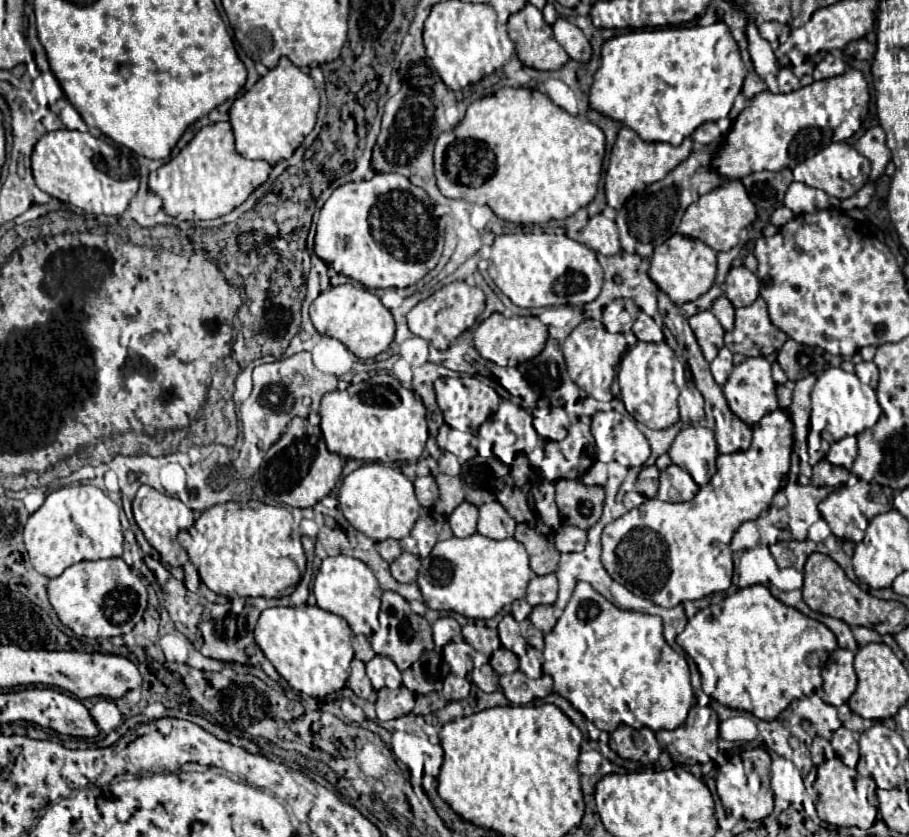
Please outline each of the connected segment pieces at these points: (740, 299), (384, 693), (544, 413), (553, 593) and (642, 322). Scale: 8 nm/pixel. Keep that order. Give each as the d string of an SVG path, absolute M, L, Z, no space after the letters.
M731 267L725 279L725 297L735 305L735 307L745 307L751 305L759 297L761 283L755 273L751 273L747 267Z
M403 685L397 689L379 689L375 707L379 721L391 721L411 713L411 709L415 707L415 695Z
M539 401L539 405L533 409L533 427L543 439L561 441L567 435L569 419L561 407L545 405L545 401Z
M543 575L543 577L533 577L527 587L527 603L529 605L553 605L557 599L557 577Z
M639 311L637 321L633 323L633 333L639 341L653 341L653 343L661 343L663 341L663 333L661 327L643 311Z

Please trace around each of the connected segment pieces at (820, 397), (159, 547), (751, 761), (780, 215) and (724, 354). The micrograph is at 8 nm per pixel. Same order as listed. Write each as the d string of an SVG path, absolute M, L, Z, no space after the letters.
M829 367L817 379L811 393L811 429L822 432L822 438L832 444L847 435L859 435L873 427L881 415L875 389L863 385L855 373L847 373L839 367Z
M141 485L135 499L133 499L133 515L135 515L135 521L139 525L139 529L143 531L145 539L149 541L149 545L161 555L161 559L171 565L171 567L181 567L183 563L187 563L187 553L185 549L177 543L177 533L185 527L191 527L193 525L193 511L181 503L179 499L175 497L167 497L163 493L159 493L157 489L153 487L147 487L147 485Z
M765 749L745 750L731 756L717 771L717 793L723 809L735 819L761 821L773 811L773 791L770 787L771 757Z
M779 207L779 209L771 215L771 223L777 225L777 227L781 227L781 225L785 225L785 221L791 221L793 217L795 217L795 213L793 213L791 209L787 209L787 207Z
M723 347L723 349L719 349L719 355L711 361L711 373L713 373L715 381L719 385L723 385L731 371L733 371L733 353L727 347Z

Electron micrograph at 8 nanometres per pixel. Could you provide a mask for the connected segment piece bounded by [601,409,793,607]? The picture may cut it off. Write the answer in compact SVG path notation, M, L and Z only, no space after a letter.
M775 409L767 413L757 425L753 425L753 441L747 451L719 455L717 473L699 493L687 503L665 503L657 497L647 499L637 509L627 511L623 517L615 519L603 529L603 551L601 561L605 571L623 587L627 587L637 597L649 599L659 607L675 607L683 601L703 599L711 593L725 591L731 585L733 577L733 559L729 541L743 521L757 519L763 511L769 509L773 495L781 489L783 477L789 473L789 457L793 445L793 423L787 409Z

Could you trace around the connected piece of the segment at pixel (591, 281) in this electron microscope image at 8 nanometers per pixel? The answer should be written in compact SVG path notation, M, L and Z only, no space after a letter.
M511 233L495 237L489 257L489 277L519 307L583 307L599 295L603 285L603 269L595 253L565 235L553 233Z

